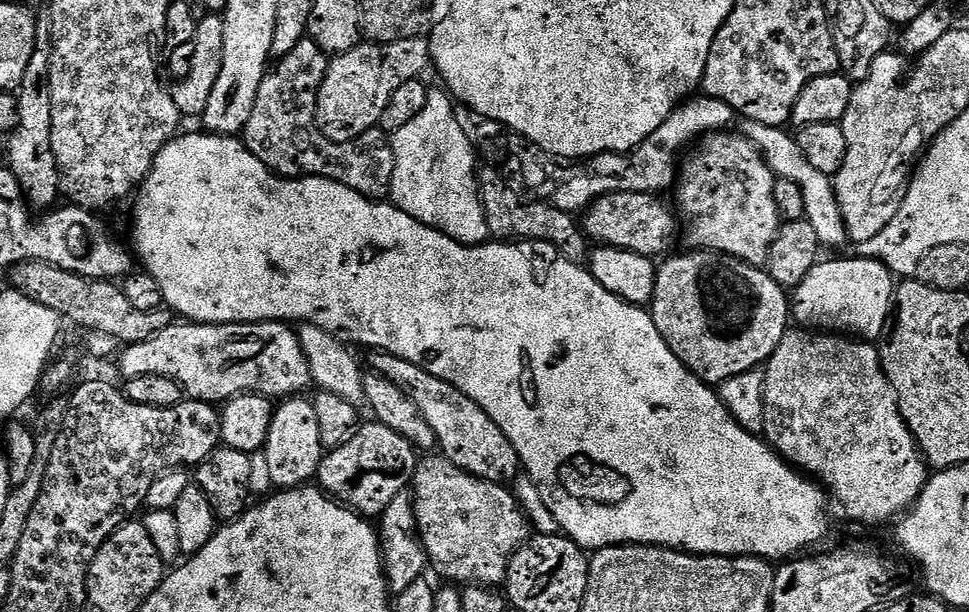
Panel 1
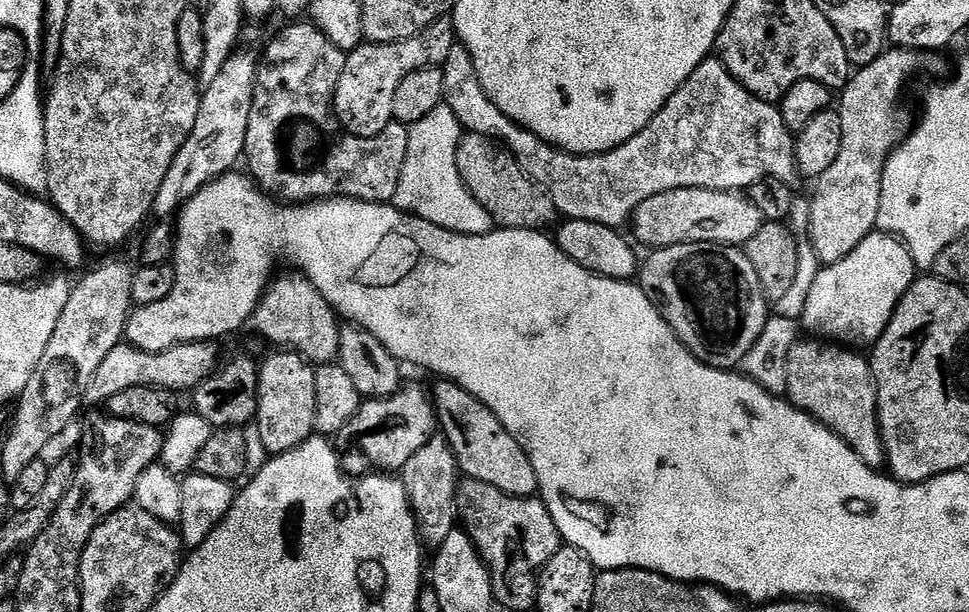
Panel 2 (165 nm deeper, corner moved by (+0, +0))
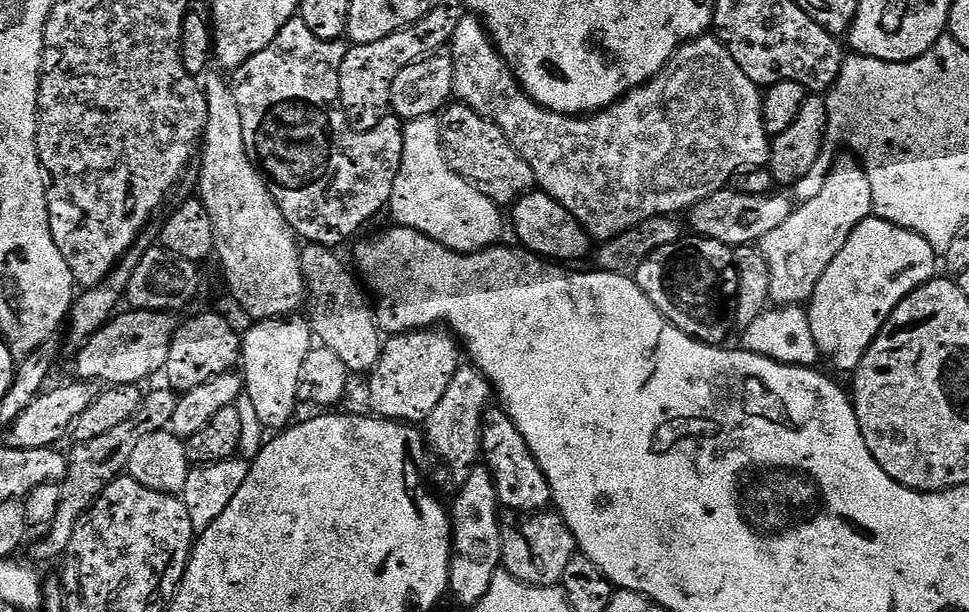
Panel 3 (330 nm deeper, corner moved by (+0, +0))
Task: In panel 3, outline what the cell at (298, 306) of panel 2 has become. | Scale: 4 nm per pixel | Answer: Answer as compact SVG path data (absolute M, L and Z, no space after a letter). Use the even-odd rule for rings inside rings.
M218 76L204 82L207 98L207 126L202 141L202 176L200 178L199 199L206 206L210 222L214 224L216 239L215 259L220 259L224 267L224 276L228 279L228 288L240 308L253 321L278 320L291 317L306 304L308 284L304 280L303 264L300 261L302 244L296 232L282 214L275 198L270 194L269 186L259 168L246 150L245 134L242 131L241 110L238 109L235 89Z

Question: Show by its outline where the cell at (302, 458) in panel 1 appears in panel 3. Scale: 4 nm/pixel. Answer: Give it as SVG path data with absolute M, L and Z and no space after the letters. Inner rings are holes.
M300 318L257 321L241 339L240 364L246 400L252 403L253 414L266 427L276 428L272 430L283 430L293 423L292 415L300 395L302 365L314 347L311 327L303 319L296 319Z

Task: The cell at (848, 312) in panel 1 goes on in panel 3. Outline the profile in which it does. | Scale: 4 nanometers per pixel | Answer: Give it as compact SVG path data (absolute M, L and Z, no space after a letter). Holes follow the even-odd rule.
M875 214L863 220L854 230L854 234L846 238L846 246L842 247L838 256L826 268L811 299L807 301L806 311L810 318L810 330L814 334L817 353L821 357L825 356L838 371L855 373L866 350L888 320L888 315L915 288L922 287L937 275L936 260L938 253L932 249L930 242L926 242L926 238L911 232L909 228L892 224L889 220L881 220Z

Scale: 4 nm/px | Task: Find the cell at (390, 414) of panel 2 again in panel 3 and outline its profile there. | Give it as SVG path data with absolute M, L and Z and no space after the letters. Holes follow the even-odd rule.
M417 330L389 335L383 341L379 363L366 380L368 381L368 400L373 408L371 411L377 417L395 420L397 424L423 425L444 399L451 380L462 365L460 356L462 357L461 345L455 336L444 330Z

